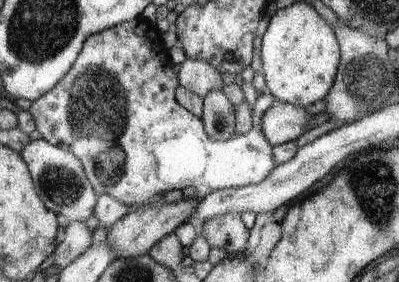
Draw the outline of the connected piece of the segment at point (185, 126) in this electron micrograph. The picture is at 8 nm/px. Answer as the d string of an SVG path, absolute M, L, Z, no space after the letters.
M138 16L137 19L131 19L117 24L117 26L107 28L106 31L92 35L86 41L81 55L70 69L70 72L67 72L67 75L54 88L51 88L50 92L47 92L31 104L28 112L35 122L36 130L39 131L42 139L49 141L50 144L59 146L61 149L65 149L66 152L73 153L75 157L82 161L82 164L85 166L86 176L90 178L91 185L94 186L94 190L99 195L110 195L131 209L135 206L151 203L153 198L159 198L159 196L169 190L178 189L183 191L185 188L190 187L195 190L195 193L207 197L209 194L222 189L235 189L245 187L246 185L260 184L277 168L273 156L273 146L266 140L262 130L262 119L266 115L266 111L276 102L276 99L267 90L263 90L259 98L257 98L257 102L253 104L252 128L246 134L233 136L227 141L215 141L206 132L205 122L177 103L175 92L177 91L177 84L179 84L177 82L178 75L171 70L171 62L169 62L167 52L168 49L164 45L162 34L158 32L155 24L143 16Z

